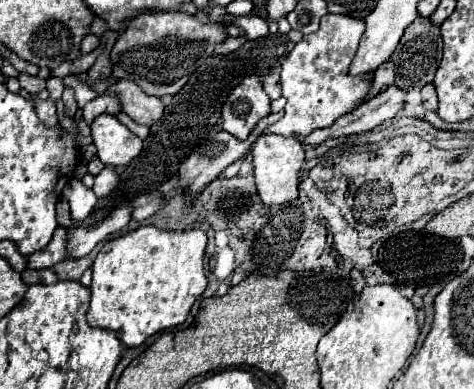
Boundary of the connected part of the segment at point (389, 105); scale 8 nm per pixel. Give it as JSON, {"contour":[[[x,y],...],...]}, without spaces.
{"contour":[[[389,86],[387,90],[379,92],[371,100],[363,102],[361,108],[355,108],[355,112],[347,112],[347,116],[341,116],[331,128],[323,128],[311,132],[309,136],[297,136],[297,138],[307,144],[321,144],[327,138],[369,132],[381,122],[395,118],[395,114],[403,108],[403,100],[405,100],[405,92],[399,90],[397,86]]]}

